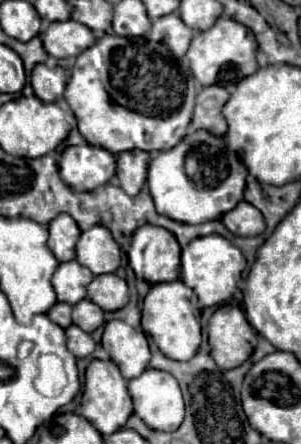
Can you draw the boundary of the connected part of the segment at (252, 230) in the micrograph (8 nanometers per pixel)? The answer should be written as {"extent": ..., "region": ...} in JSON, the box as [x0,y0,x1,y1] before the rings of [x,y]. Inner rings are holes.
{"extent":[222,200,266,236],"region":[[[244,200],[234,210],[224,214],[222,222],[236,236],[258,236],[266,228],[262,212]]]}

